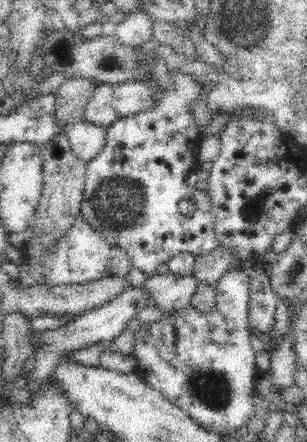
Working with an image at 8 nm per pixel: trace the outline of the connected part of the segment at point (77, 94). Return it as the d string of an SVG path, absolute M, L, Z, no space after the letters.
M70 77L56 83L56 123L58 130L56 136L59 136L68 125L78 121L84 121L84 112L86 104L98 86L94 78Z

